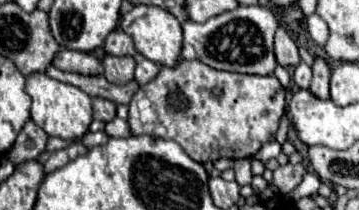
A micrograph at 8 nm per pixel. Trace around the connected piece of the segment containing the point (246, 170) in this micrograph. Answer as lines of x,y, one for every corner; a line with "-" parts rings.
241,158
241,160
235,162
235,176
237,176
235,182
237,182
239,186
251,182
253,174
251,174
251,160
249,160
249,158

